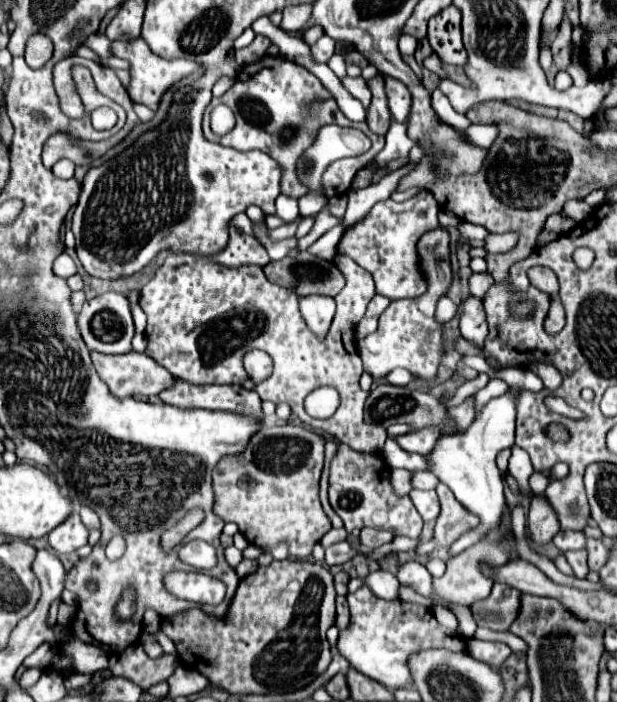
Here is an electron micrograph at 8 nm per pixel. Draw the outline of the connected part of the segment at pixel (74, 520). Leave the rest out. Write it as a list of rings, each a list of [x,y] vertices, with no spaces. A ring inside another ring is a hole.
[[[74,510],[58,528],[48,534],[48,542],[56,552],[74,552],[76,548],[88,544],[88,528],[82,524],[80,514]]]

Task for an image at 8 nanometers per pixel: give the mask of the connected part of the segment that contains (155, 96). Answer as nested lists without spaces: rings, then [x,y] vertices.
[[[138,38],[134,42],[114,42],[112,44],[112,52],[114,52],[114,56],[126,58],[132,64],[132,68],[130,68],[132,82],[130,82],[130,88],[128,88],[130,98],[134,102],[146,104],[152,110],[158,108],[158,102],[160,102],[160,98],[162,98],[162,94],[164,94],[166,88],[170,88],[172,84],[176,84],[178,80],[182,80],[184,76],[192,74],[198,68],[198,64],[190,62],[190,60],[182,60],[182,58],[180,60],[166,60],[166,58],[156,56],[142,38]]]

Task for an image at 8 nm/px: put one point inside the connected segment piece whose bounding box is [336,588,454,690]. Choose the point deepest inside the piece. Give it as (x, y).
(382, 634)

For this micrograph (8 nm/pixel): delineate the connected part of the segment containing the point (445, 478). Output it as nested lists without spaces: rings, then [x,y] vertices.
[[[516,388],[508,390],[504,396],[490,400],[480,414],[476,414],[474,424],[468,428],[464,434],[452,434],[452,436],[442,436],[434,444],[434,448],[426,454],[428,470],[436,474],[452,492],[458,496],[458,500],[480,518],[480,526],[466,532],[460,540],[456,540],[450,546],[450,554],[456,556],[462,550],[470,548],[474,542],[486,536],[488,530],[496,528],[502,520],[502,510],[506,504],[504,498],[504,484],[502,484],[502,474],[496,468],[496,454],[502,448],[514,446],[514,398],[516,398]]]

